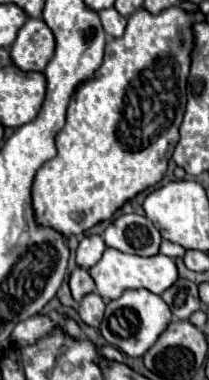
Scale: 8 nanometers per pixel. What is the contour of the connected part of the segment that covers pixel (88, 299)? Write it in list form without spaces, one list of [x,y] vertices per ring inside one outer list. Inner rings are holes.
[[[89,293],[83,297],[83,301],[79,303],[79,317],[85,325],[89,327],[99,327],[101,319],[103,319],[103,311],[105,311],[105,303],[97,293]]]

